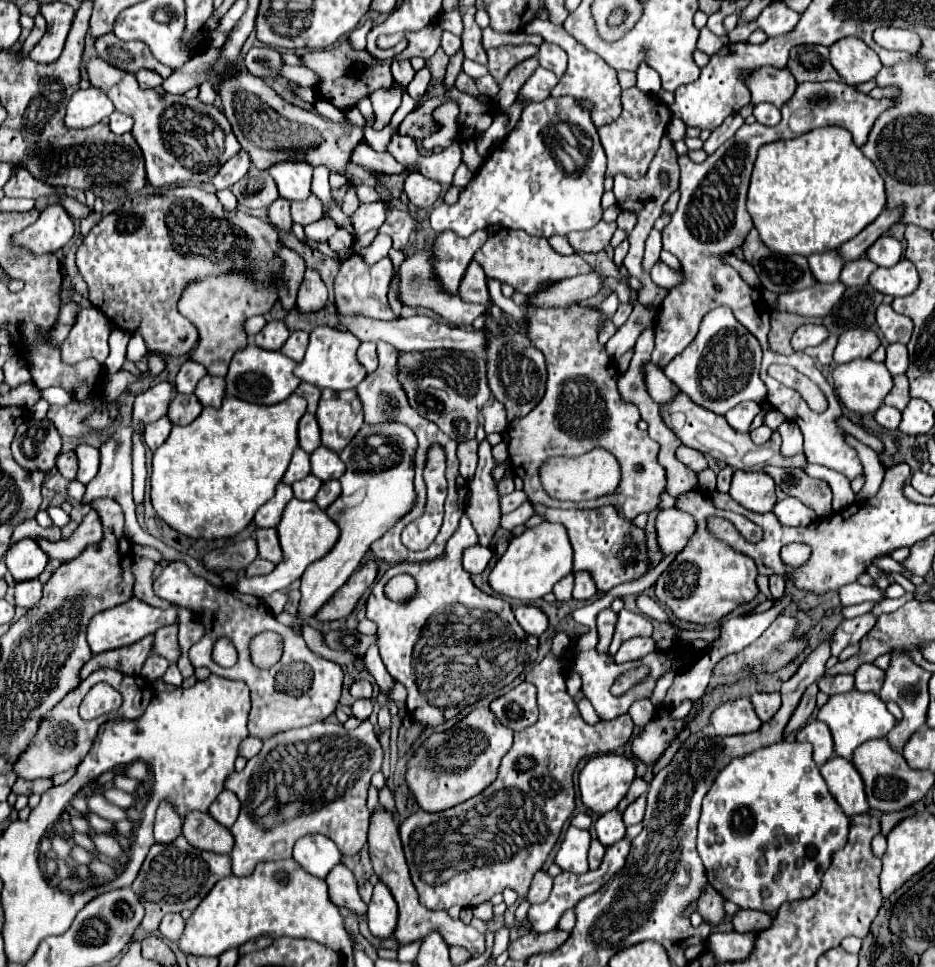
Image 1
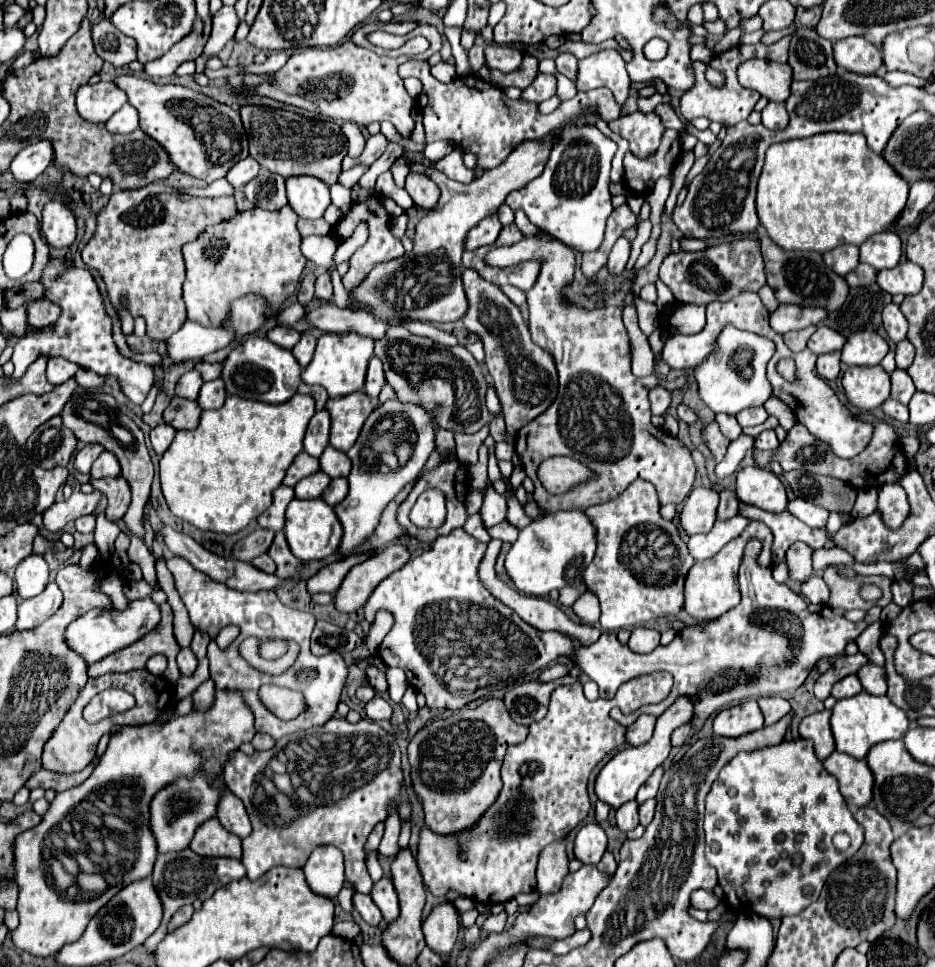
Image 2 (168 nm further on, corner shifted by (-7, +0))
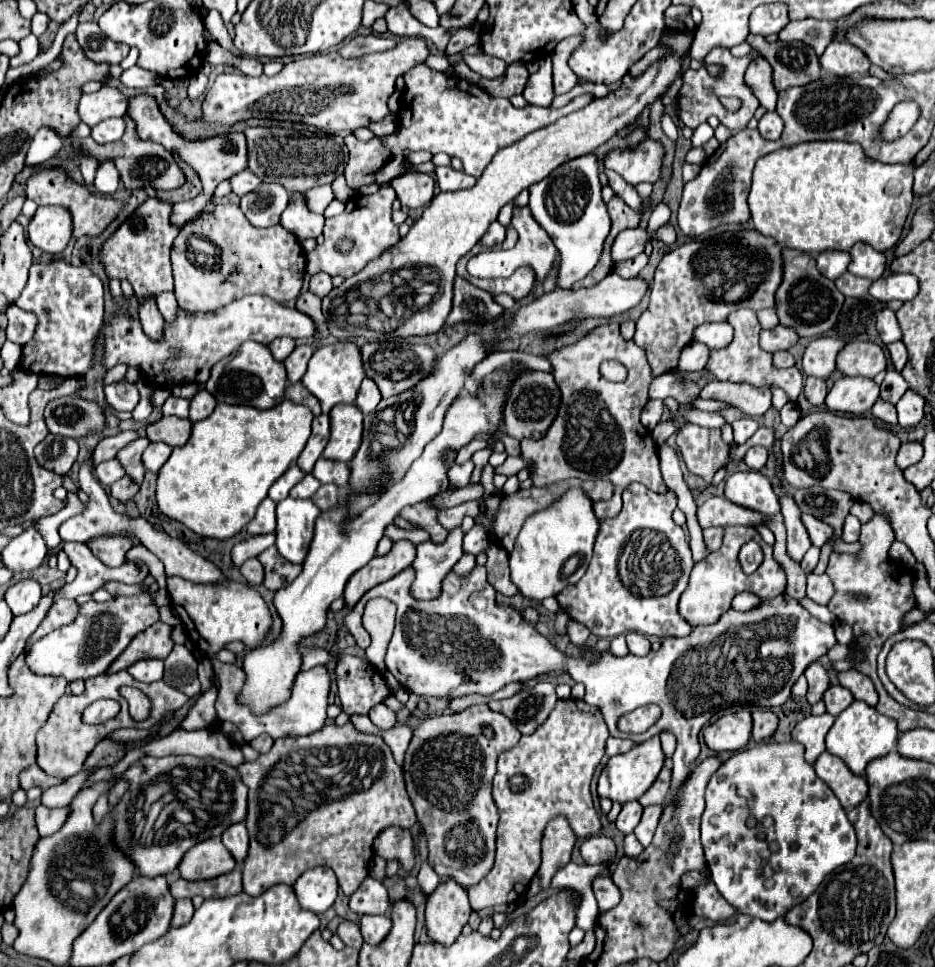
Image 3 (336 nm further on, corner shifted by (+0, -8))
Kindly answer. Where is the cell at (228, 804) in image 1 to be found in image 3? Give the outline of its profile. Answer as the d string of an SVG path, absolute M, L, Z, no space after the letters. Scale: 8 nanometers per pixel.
M236 822L232 826L228 826L224 832L222 832L222 842L224 846L230 850L230 854L242 862L246 852L248 852L248 832L246 832L246 826L244 822Z

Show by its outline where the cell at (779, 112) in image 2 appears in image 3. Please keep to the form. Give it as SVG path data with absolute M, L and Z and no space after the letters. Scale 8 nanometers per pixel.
M766 112L758 120L758 132L766 140L778 140L778 136L782 134L782 118L776 112Z

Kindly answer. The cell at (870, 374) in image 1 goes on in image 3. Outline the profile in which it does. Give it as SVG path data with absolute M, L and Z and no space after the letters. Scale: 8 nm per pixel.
M842 376L834 382L826 396L826 406L830 412L860 416L872 408L878 400L880 386L870 378L850 378Z

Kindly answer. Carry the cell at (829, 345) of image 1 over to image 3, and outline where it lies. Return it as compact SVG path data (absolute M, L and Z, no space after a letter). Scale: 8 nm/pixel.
M808 376L808 378L806 378L804 394L806 394L806 398L808 398L814 406L824 404L826 392L828 392L828 388L826 388L826 380L824 380L824 378L816 378L816 376Z

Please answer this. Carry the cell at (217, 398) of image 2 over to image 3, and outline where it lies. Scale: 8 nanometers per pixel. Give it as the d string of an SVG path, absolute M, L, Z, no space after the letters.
M202 390L198 392L192 400L190 400L190 420L192 422L198 422L198 420L204 420L208 418L216 408L216 400L214 396L208 392L208 390Z

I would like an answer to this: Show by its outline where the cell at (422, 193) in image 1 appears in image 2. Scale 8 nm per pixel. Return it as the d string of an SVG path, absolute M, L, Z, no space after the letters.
M409 172L405 190L409 192L409 196L413 198L417 206L427 208L427 210L431 210L439 200L437 184L427 174L421 174L421 172Z

